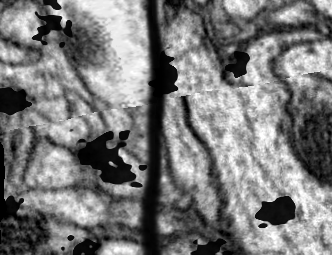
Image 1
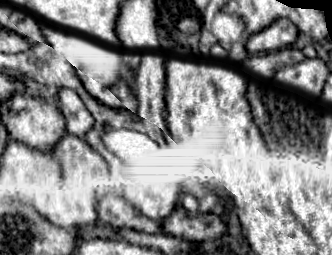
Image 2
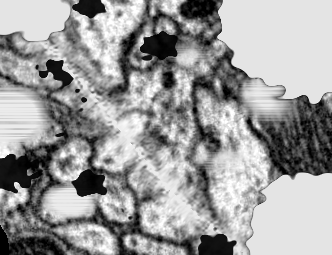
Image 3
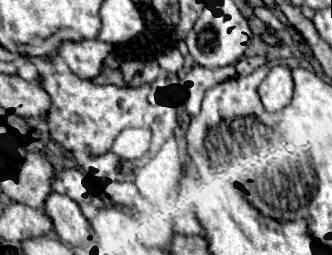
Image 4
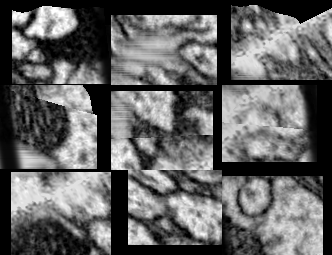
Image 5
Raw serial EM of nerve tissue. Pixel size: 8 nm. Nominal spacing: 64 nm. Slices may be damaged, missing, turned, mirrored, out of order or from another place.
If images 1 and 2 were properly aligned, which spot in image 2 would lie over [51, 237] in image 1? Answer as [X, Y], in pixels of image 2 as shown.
[28, 238]

